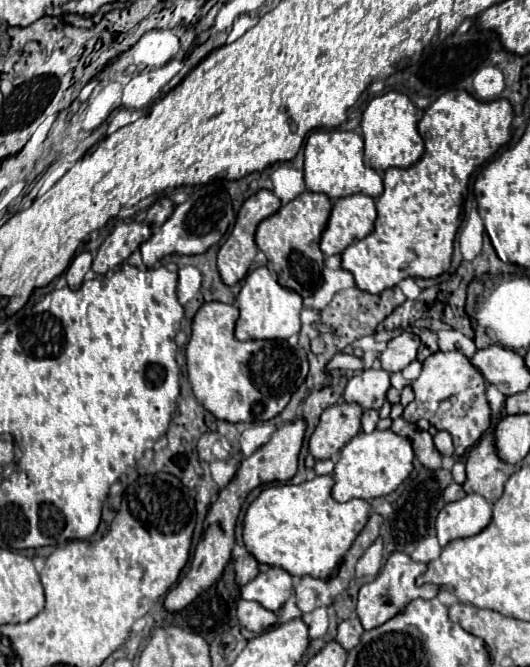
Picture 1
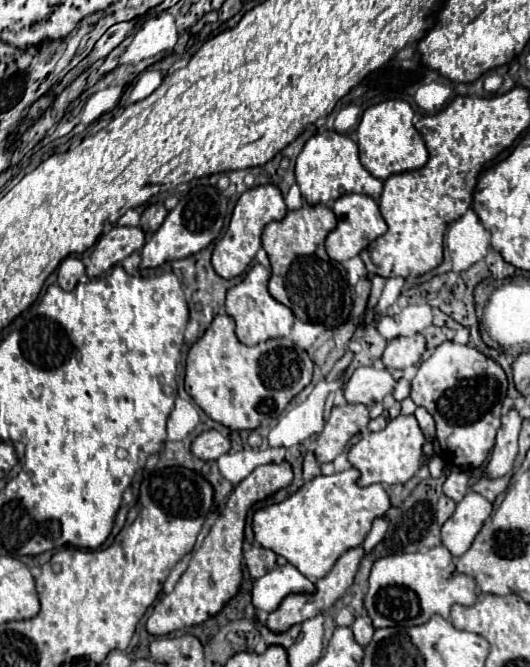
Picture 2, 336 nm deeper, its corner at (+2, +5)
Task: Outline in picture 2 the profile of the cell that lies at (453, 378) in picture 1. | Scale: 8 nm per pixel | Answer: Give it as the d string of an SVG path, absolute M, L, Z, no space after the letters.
M444 341L418 367L412 379L412 401L422 405L436 421L436 441L440 455L448 465L478 469L490 449L500 427L500 409L508 391L504 369L474 347Z

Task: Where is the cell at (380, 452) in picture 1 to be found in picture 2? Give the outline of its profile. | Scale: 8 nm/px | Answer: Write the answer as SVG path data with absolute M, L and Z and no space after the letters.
M398 415L396 419L390 419L388 425L378 431L370 433L364 439L360 439L354 447L348 449L348 461L362 473L358 483L360 485L372 485L372 483L406 483L414 473L420 469L424 453L422 445L426 443L422 429L418 427L418 421L414 415Z

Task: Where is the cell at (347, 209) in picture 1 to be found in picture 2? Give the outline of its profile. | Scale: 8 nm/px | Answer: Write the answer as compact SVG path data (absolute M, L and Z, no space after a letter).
M342 195L334 203L332 211L338 219L338 225L326 239L326 253L334 261L348 261L348 259L356 257L362 249L368 247L368 243L372 243L376 237L380 237L388 229L386 221L380 215L378 203L372 197L366 197L366 195Z

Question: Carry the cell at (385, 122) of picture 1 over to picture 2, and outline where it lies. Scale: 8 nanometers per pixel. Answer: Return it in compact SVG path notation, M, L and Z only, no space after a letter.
M390 99L384 103L378 103L364 111L362 119L356 129L360 163L376 177L376 179L388 179L396 173L416 171L426 165L428 151L424 145L424 139L416 131L413 123L415 112L400 99Z

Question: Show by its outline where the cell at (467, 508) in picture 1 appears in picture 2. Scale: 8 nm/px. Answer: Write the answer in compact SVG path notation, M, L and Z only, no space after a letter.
M468 491L456 505L454 515L442 525L442 545L454 557L460 557L462 553L466 553L466 549L470 549L474 537L478 535L490 513L492 503L486 501L480 493Z

